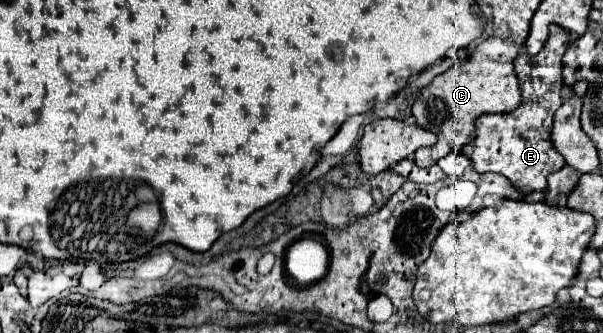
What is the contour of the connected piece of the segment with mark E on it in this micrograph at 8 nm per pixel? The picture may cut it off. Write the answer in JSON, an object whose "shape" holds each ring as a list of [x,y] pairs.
{"shape":[[[550,25],[550,37],[538,55],[520,53],[514,61],[516,75],[520,79],[522,103],[518,109],[502,115],[482,115],[476,119],[476,139],[462,147],[462,153],[472,161],[472,167],[478,173],[500,173],[508,177],[520,191],[544,191],[546,177],[550,169],[562,165],[562,157],[556,153],[550,131],[554,113],[562,105],[562,57],[570,43],[570,33],[558,25]]]}

